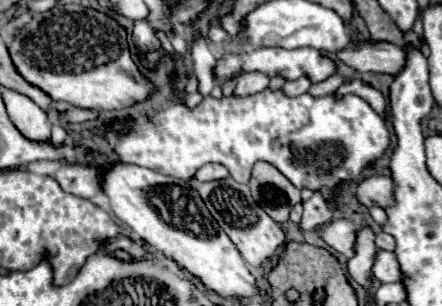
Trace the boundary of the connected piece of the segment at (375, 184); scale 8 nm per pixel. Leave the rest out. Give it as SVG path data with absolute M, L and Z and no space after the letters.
M368 176L362 182L358 182L356 188L356 198L360 204L364 204L366 208L376 204L376 206L390 206L392 204L392 178L388 176Z

